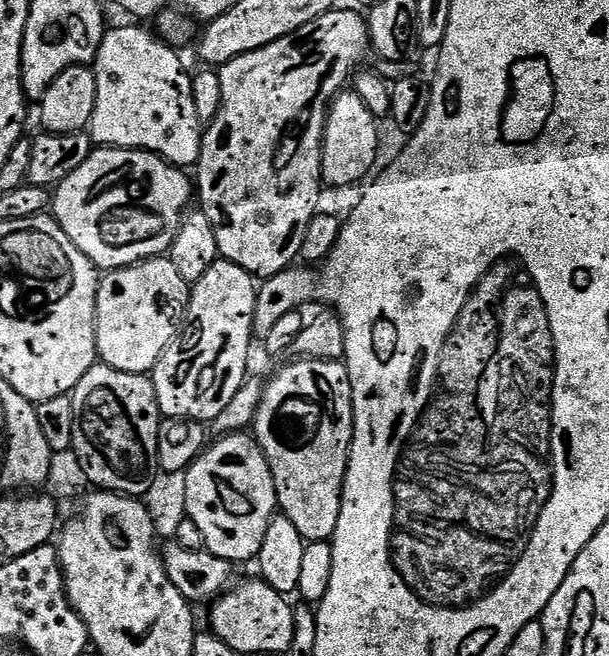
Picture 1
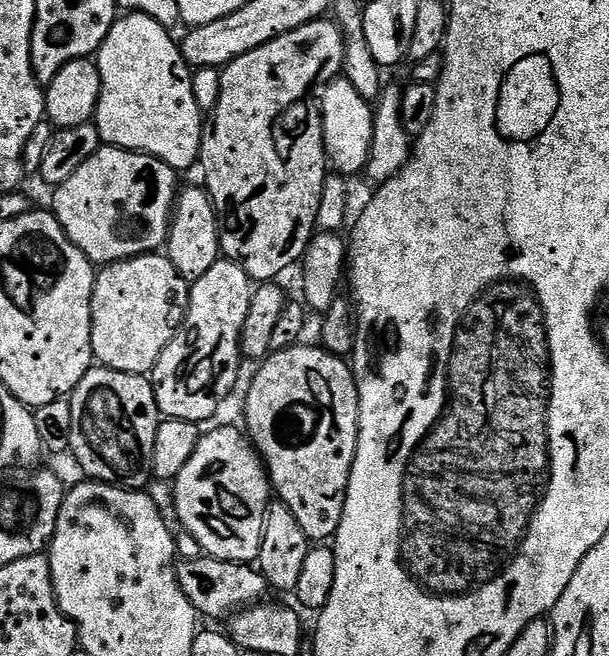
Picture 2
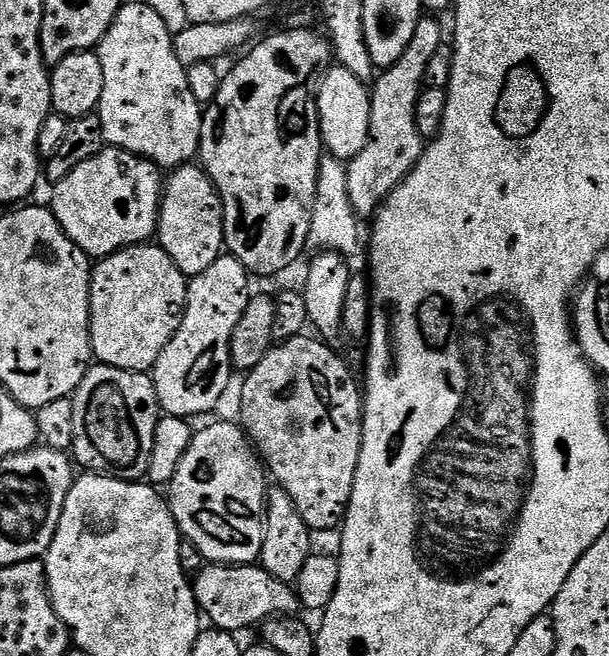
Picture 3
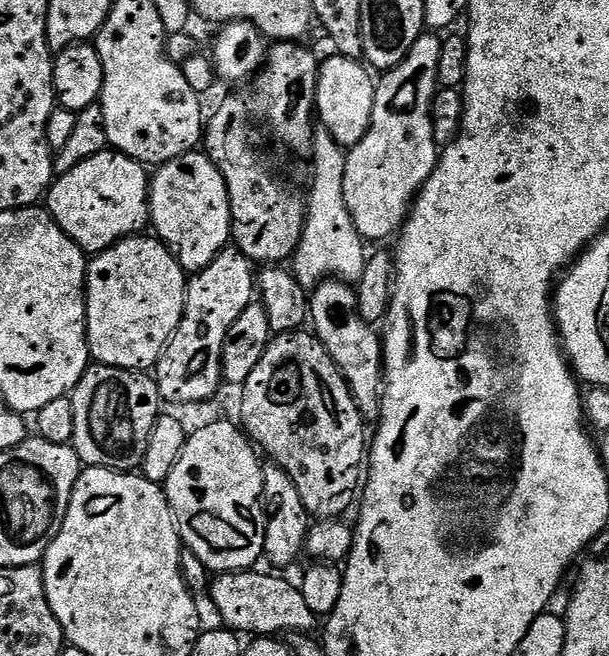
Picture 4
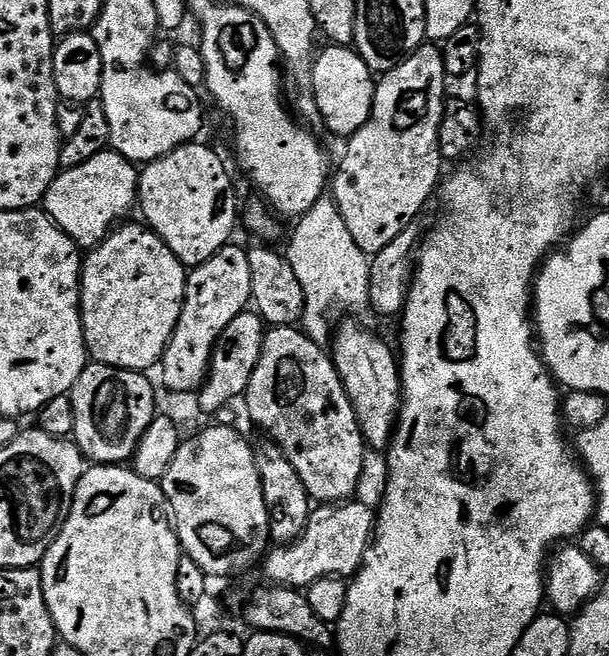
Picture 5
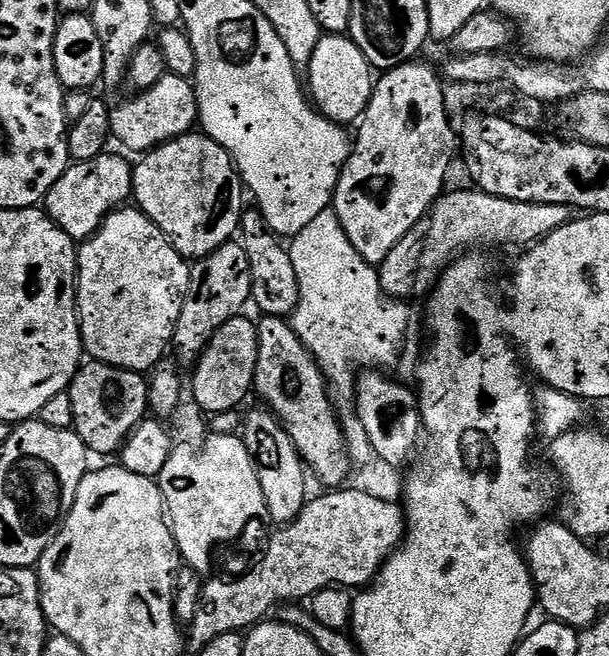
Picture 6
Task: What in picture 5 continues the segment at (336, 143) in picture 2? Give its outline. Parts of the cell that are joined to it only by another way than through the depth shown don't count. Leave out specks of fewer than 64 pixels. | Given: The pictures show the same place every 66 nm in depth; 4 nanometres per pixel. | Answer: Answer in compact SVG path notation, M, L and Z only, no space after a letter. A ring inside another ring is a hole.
M328 46L324 53L315 57L312 65L311 99L316 99L316 108L324 119L324 124L336 136L350 138L366 122L374 106L376 80L368 63L359 52L348 46Z

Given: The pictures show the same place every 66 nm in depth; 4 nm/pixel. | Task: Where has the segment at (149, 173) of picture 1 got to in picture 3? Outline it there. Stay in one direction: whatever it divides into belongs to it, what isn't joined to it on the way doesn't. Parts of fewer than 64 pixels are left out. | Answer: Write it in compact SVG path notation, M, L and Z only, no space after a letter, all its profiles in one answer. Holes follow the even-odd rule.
M105 146L98 154L94 154L94 158L86 158L86 162L82 162L82 166L70 170L70 174L66 174L66 178L62 178L62 182L58 182L51 189L52 204L50 203L50 211L62 226L64 233L90 258L103 258L115 252L120 252L124 248L133 248L135 244L147 244L156 236L156 225L160 223L160 197L162 195L162 176L160 180L160 175L162 175L161 169L151 160L146 160L143 156L135 156L133 152L127 152L121 148Z

